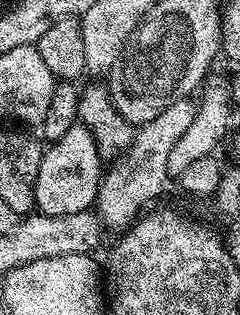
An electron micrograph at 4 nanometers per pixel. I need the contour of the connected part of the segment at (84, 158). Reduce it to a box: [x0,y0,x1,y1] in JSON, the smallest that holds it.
[33,123,102,217]

